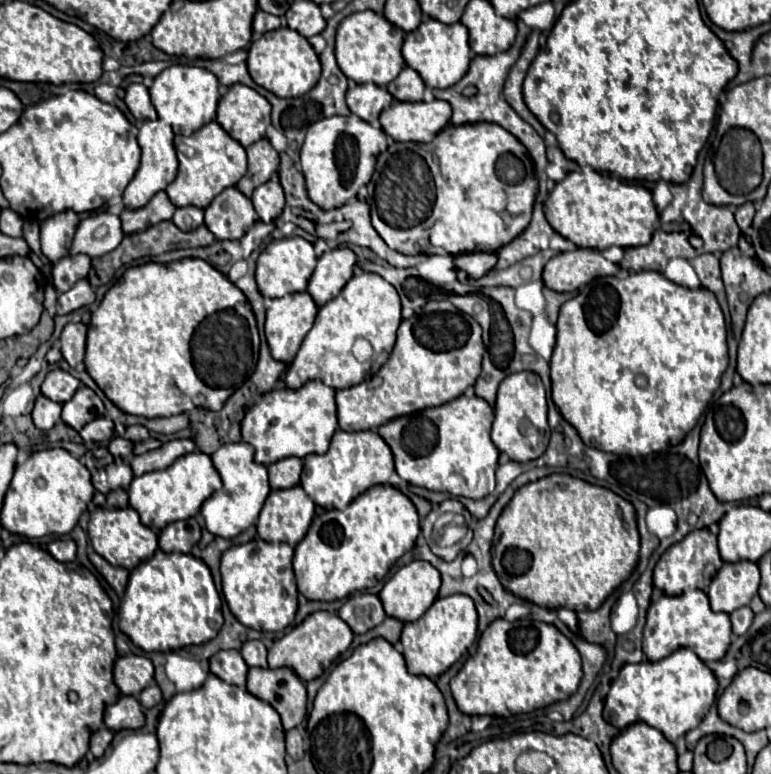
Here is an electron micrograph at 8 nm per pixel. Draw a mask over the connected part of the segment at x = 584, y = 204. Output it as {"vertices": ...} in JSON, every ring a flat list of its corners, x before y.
{"vertices":[[593,169,567,173,567,177,559,181,547,197,545,217,559,235,573,241,577,247,591,247,599,251,611,245,623,249,647,245,653,231,659,227,659,211,651,193,643,185,623,181,607,173,597,173]]}

